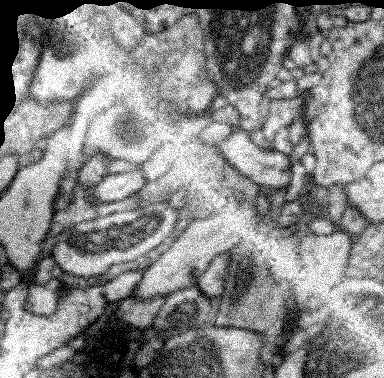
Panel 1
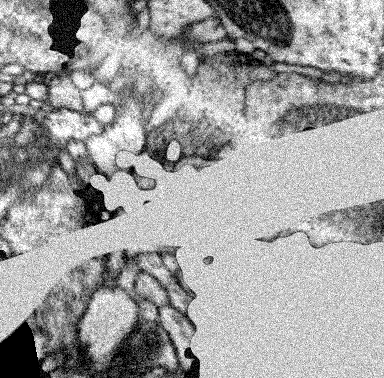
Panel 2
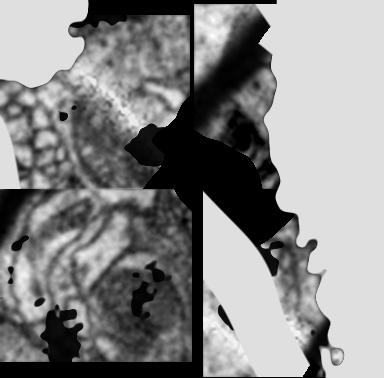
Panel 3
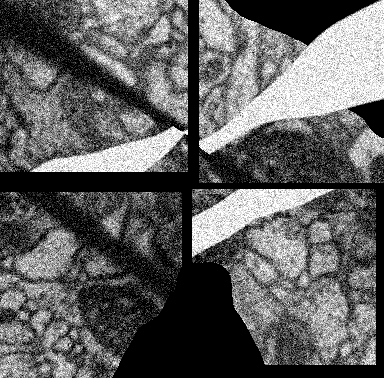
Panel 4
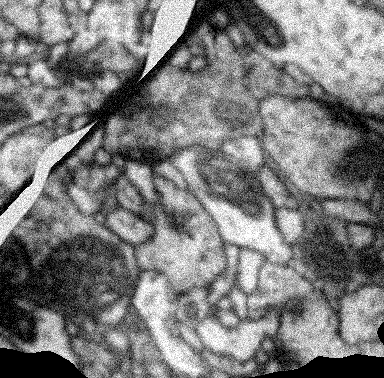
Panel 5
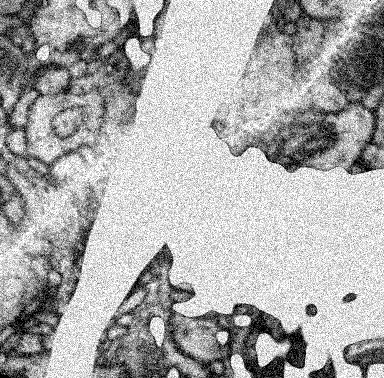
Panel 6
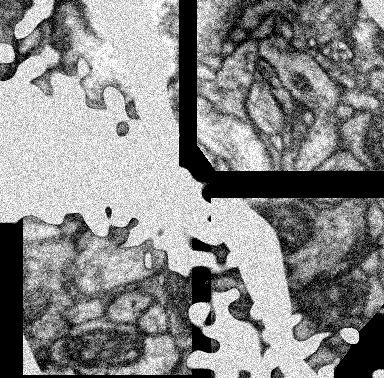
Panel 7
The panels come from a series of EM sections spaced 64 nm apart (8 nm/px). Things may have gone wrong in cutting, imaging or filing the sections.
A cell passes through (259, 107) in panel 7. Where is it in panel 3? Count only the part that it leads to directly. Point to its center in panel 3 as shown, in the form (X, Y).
(122, 53)

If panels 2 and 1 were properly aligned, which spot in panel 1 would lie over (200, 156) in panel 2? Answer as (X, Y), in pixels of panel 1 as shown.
(223, 251)

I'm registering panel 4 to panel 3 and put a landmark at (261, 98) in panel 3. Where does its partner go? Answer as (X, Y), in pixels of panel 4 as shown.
(312, 319)

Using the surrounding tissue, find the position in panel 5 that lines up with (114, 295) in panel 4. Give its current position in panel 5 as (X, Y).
(5, 122)

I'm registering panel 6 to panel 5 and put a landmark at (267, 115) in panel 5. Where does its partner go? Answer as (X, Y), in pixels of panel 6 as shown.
(133, 90)

